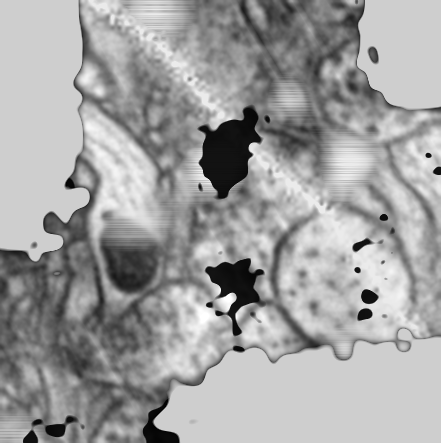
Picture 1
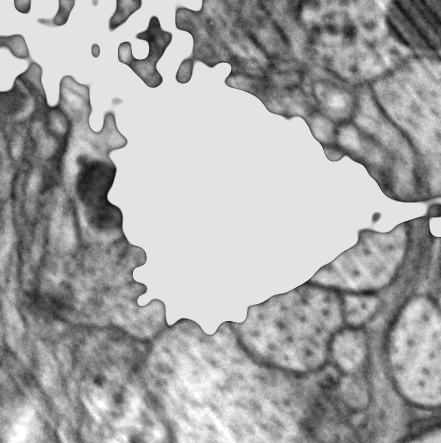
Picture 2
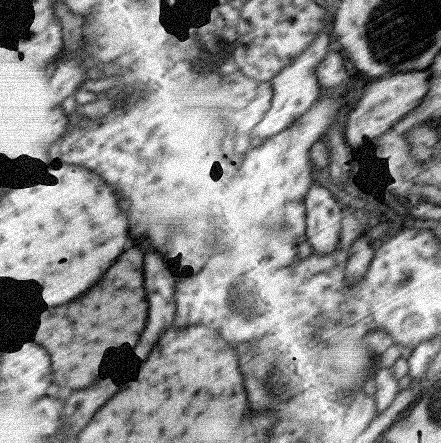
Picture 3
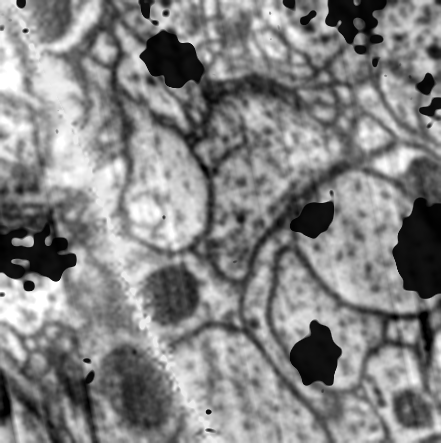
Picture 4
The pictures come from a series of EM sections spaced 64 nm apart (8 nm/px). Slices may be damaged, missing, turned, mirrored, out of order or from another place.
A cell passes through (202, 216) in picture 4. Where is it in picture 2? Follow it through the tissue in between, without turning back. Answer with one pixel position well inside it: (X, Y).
(103, 167)

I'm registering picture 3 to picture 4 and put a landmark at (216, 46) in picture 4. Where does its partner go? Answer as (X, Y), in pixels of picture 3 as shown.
(219, 67)

